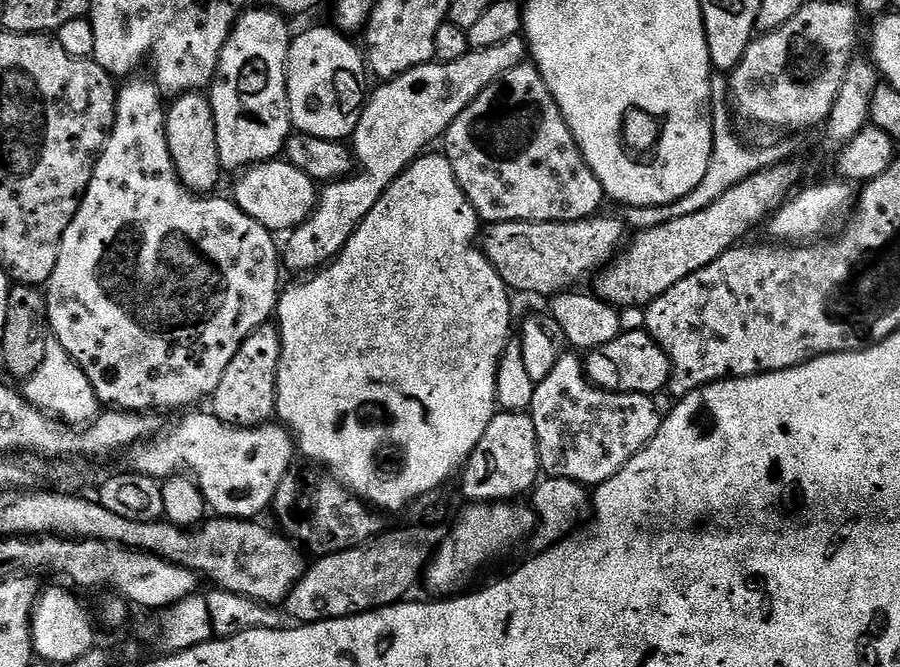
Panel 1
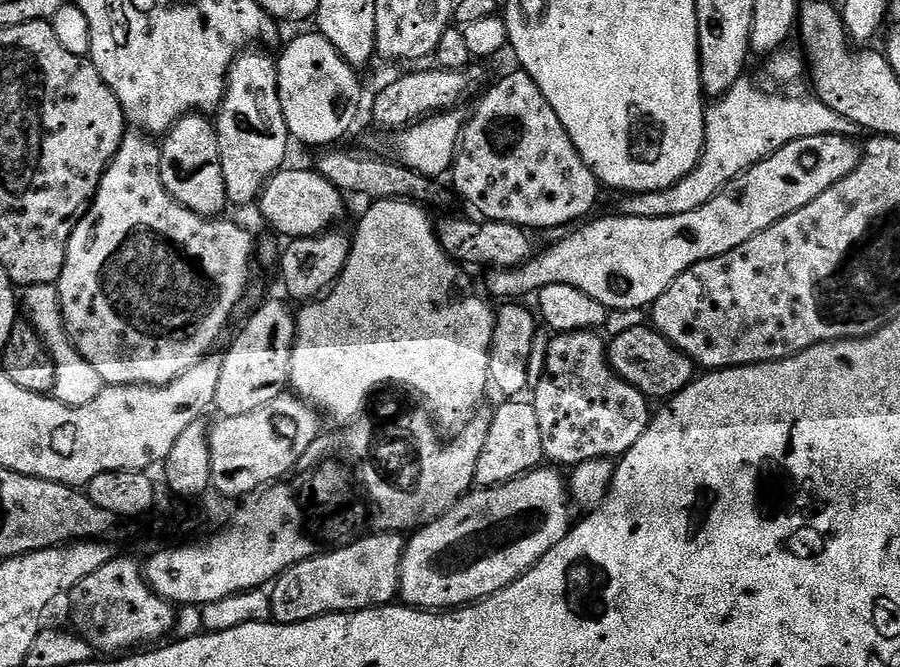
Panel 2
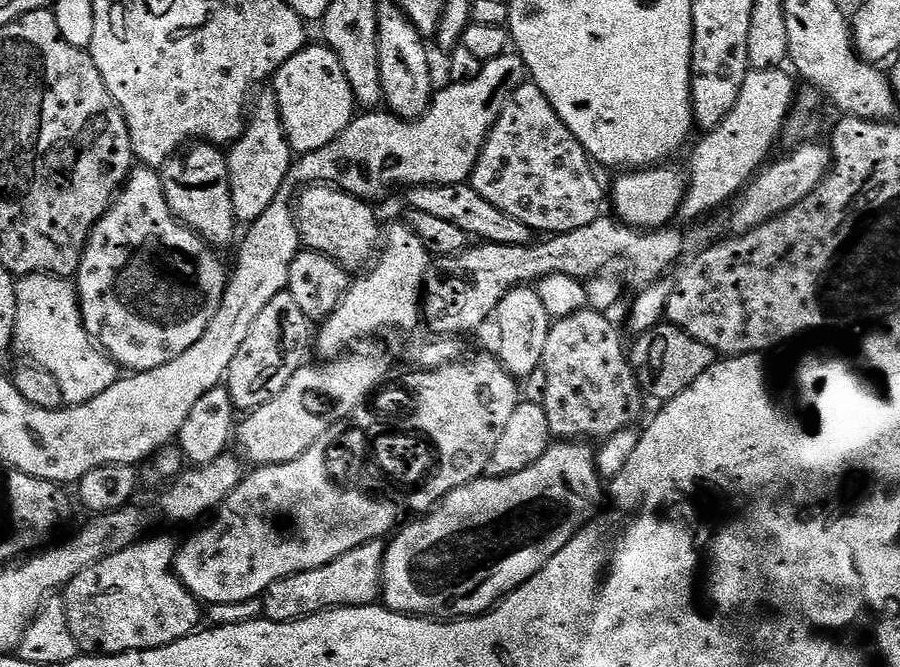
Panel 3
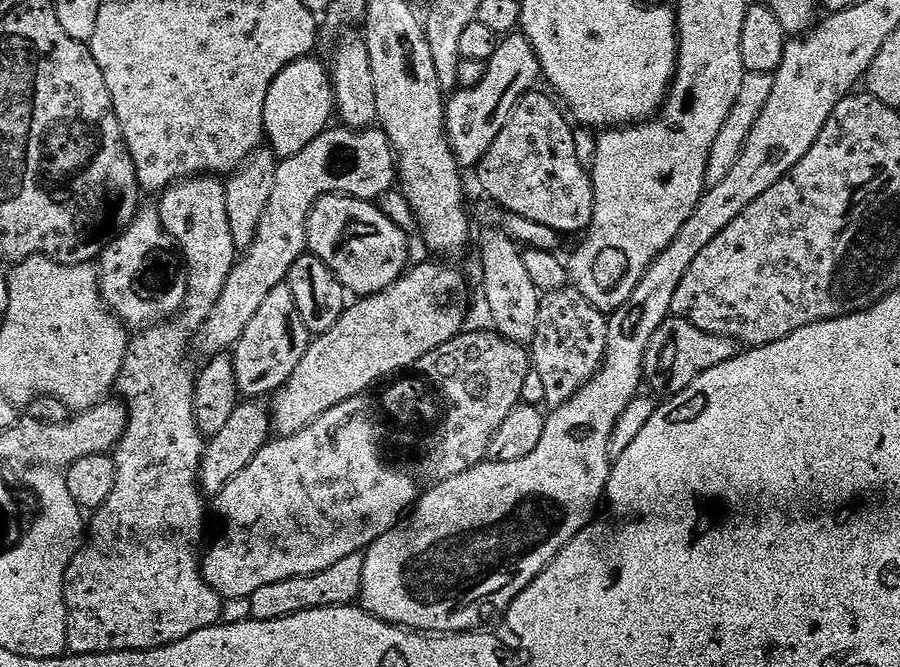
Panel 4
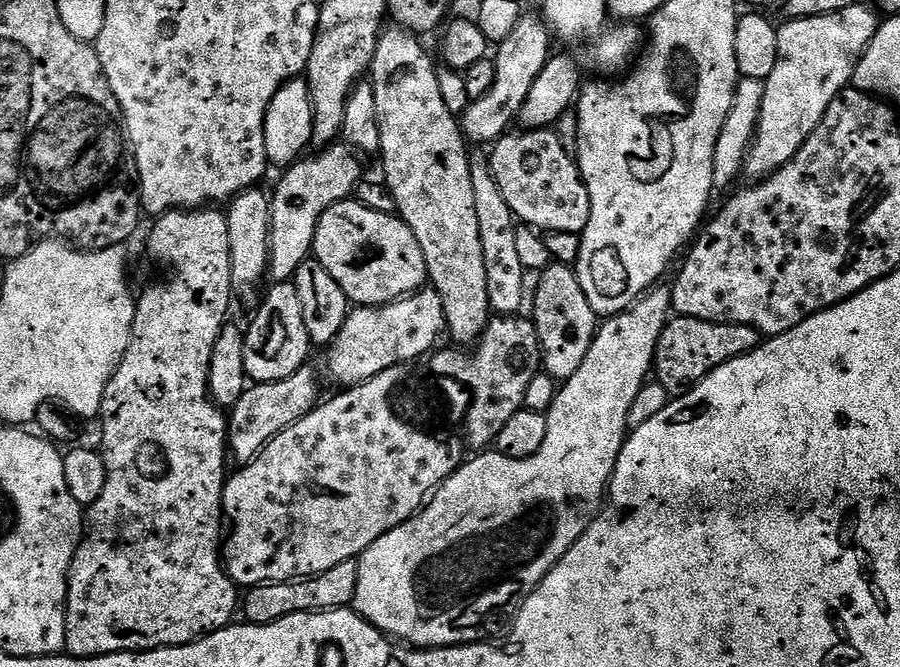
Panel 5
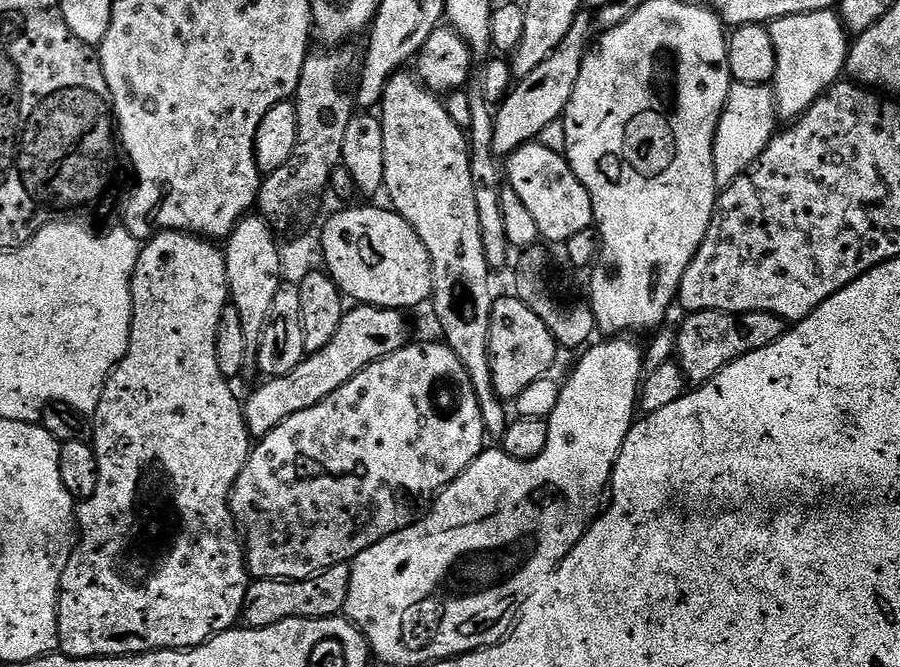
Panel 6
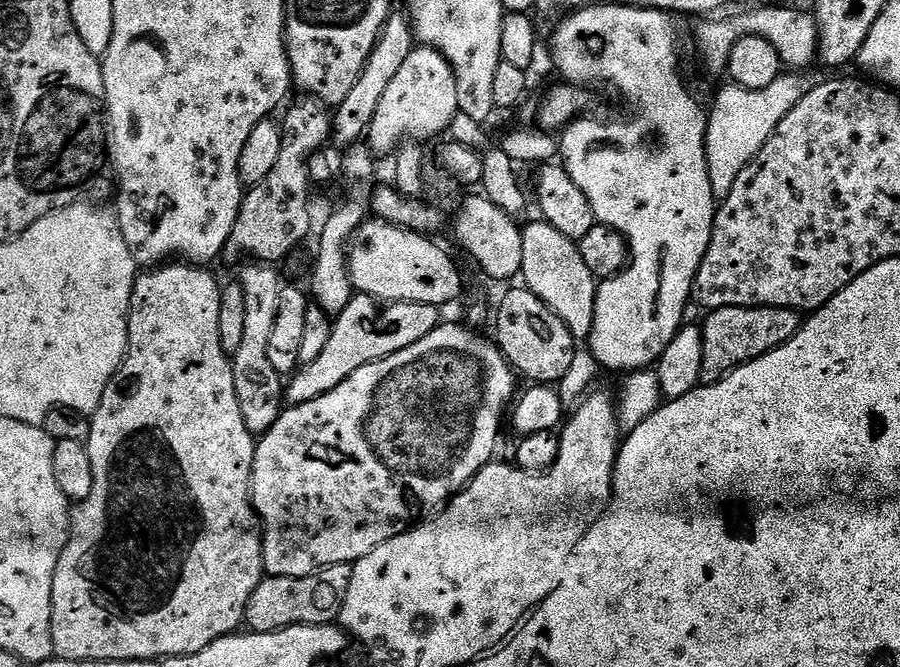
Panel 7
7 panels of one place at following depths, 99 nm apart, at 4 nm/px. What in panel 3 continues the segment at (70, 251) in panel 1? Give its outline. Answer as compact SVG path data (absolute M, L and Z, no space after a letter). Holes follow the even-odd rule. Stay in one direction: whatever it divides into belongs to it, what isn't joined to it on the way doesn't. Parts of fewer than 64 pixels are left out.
M147 166L133 167L108 213L92 227L74 277L86 334L96 341L105 356L129 373L166 366L166 362L188 350L206 332L210 318L214 318L224 297L229 273L219 255L213 245L177 220L164 197L159 171Z

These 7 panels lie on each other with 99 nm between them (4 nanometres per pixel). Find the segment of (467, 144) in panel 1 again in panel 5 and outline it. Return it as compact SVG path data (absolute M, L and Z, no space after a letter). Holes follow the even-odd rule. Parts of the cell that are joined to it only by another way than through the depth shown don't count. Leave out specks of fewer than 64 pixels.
M534 128L509 131L490 148L494 182L506 198L506 206L521 225L541 233L583 233L590 222L590 194L580 177L579 163L564 149L556 130Z

